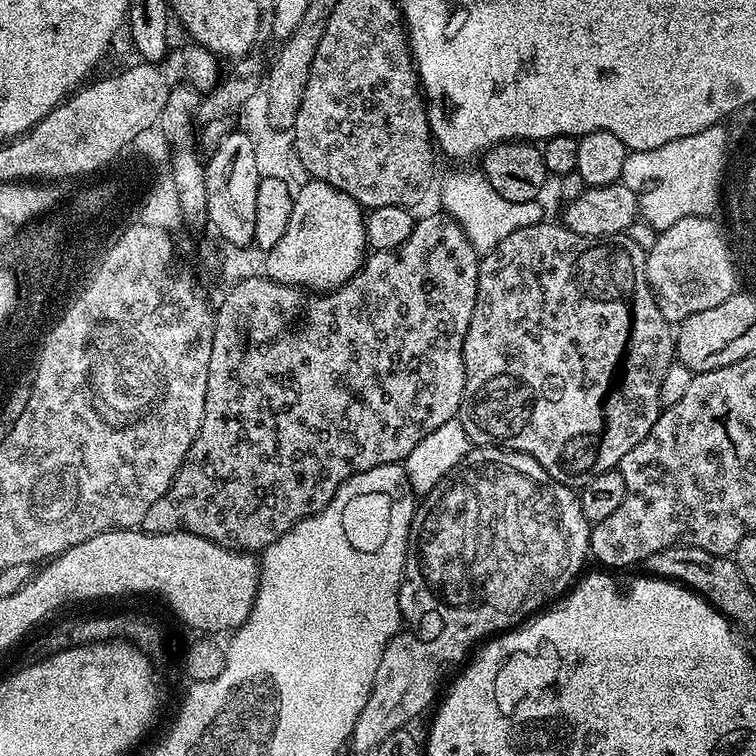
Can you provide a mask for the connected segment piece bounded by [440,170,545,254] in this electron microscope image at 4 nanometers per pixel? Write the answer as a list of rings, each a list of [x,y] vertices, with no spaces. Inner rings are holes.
[[[483,171],[468,172],[465,176],[448,176],[440,188],[440,200],[443,211],[453,216],[462,226],[466,238],[470,238],[470,246],[478,253],[494,250],[502,238],[514,234],[514,230],[522,230],[526,226],[534,226],[545,219],[543,203],[540,200],[530,202],[510,202],[490,186]]]

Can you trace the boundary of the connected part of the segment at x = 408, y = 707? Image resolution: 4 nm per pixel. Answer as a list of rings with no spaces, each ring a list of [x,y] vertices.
[[[469,447],[466,458],[462,458],[462,462],[458,462],[458,466],[454,466],[454,470],[450,474],[446,474],[442,478],[442,482],[438,482],[438,486],[434,486],[434,490],[423,493],[422,499],[416,505],[416,513],[408,535],[404,580],[400,583],[400,615],[406,627],[392,637],[386,650],[380,652],[378,674],[372,676],[372,688],[366,693],[364,705],[358,709],[356,721],[350,726],[350,745],[352,744],[353,750],[368,752],[368,754],[375,753],[376,749],[380,747],[380,743],[386,738],[390,738],[390,734],[407,729],[411,720],[418,719],[428,707],[431,709],[437,699],[436,683],[440,680],[440,668],[448,668],[451,664],[456,663],[459,665],[473,649],[485,643],[489,638],[499,636],[501,632],[509,631],[525,623],[541,610],[547,609],[553,602],[559,601],[585,571],[584,559],[587,561],[590,556],[588,543],[591,537],[592,525],[582,514],[579,495],[562,482],[550,478],[550,474],[546,474],[546,470],[542,470],[542,466],[538,466],[538,462],[534,458],[521,452],[511,452],[509,448]]]

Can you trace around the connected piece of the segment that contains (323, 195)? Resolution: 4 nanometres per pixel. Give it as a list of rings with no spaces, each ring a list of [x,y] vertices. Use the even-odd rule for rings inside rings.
[[[309,178],[295,189],[290,222],[286,222],[286,234],[282,234],[282,239],[267,249],[265,256],[268,257],[264,260],[263,271],[269,280],[286,284],[289,288],[309,288],[307,291],[312,294],[323,294],[342,287],[363,266],[369,251],[365,219],[365,209],[354,198],[350,198],[350,194],[342,194],[342,190],[326,182]]]

